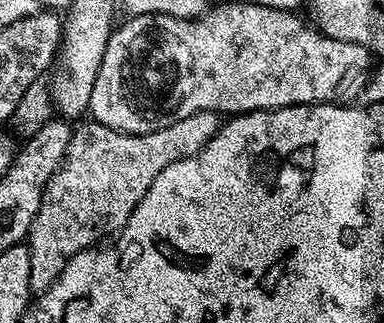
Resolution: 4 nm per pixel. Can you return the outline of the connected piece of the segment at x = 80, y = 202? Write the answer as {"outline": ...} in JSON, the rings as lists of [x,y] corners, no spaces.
{"outline":[[[194,111],[194,115],[153,133],[123,133],[91,119],[81,120],[72,130],[59,171],[46,183],[26,238],[30,251],[28,286],[33,294],[44,293],[74,255],[93,248],[99,237],[123,229],[160,172],[178,159],[194,156],[221,124],[221,114],[210,111]]]}

